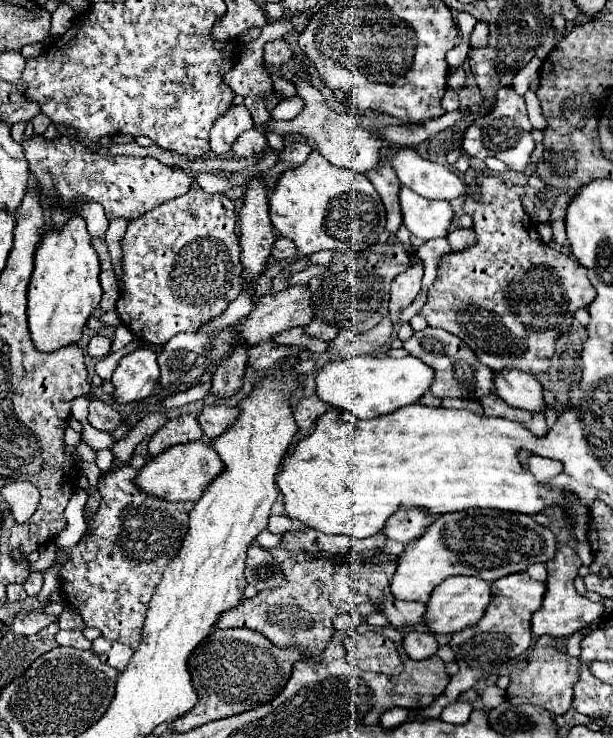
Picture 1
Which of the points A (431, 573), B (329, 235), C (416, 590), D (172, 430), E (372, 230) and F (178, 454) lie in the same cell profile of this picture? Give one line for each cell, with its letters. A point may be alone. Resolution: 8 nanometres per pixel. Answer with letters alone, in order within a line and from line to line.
A C
B E
D
F

